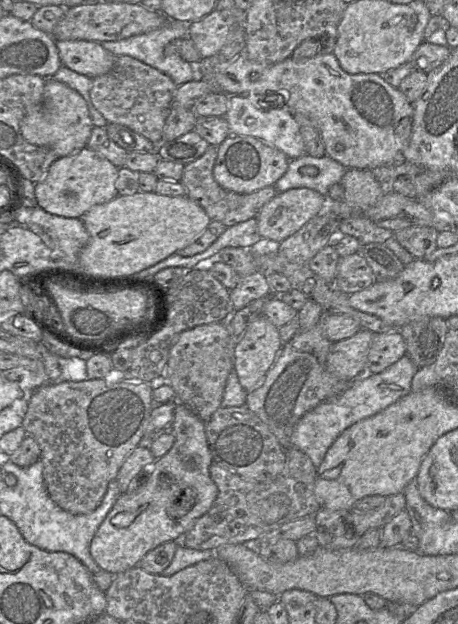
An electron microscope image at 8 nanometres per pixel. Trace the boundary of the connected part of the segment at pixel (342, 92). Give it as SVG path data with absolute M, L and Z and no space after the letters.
M242 53L237 56L233 61L225 62L216 68L216 85L219 91L224 92L227 95L234 94L256 94L259 95L259 107L263 109L269 108L283 108L294 114L301 113L308 117L314 125L318 128L321 139L325 146L326 155L330 158L336 160L343 166L355 169L366 169L372 170L379 166L396 164L397 162L404 162L405 159L402 157L402 152L409 143L411 133L412 133L412 121L413 121L413 105L408 101L406 96L398 89L390 84L388 84L380 74L378 73L359 73L359 74L349 74L345 72L337 58L333 53L316 55L312 58L304 58L299 60L294 60L292 57L285 59L282 62L266 65L251 61L247 56Z

